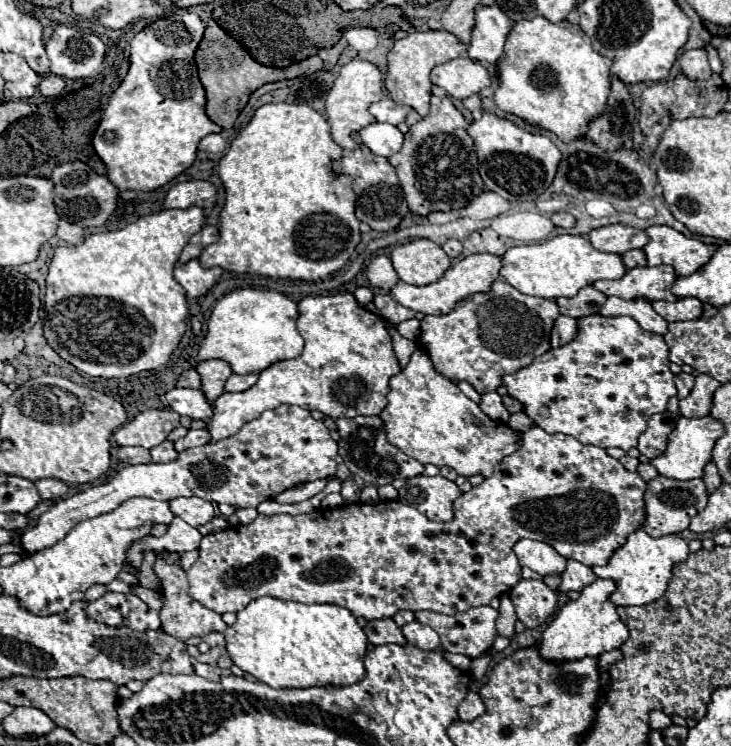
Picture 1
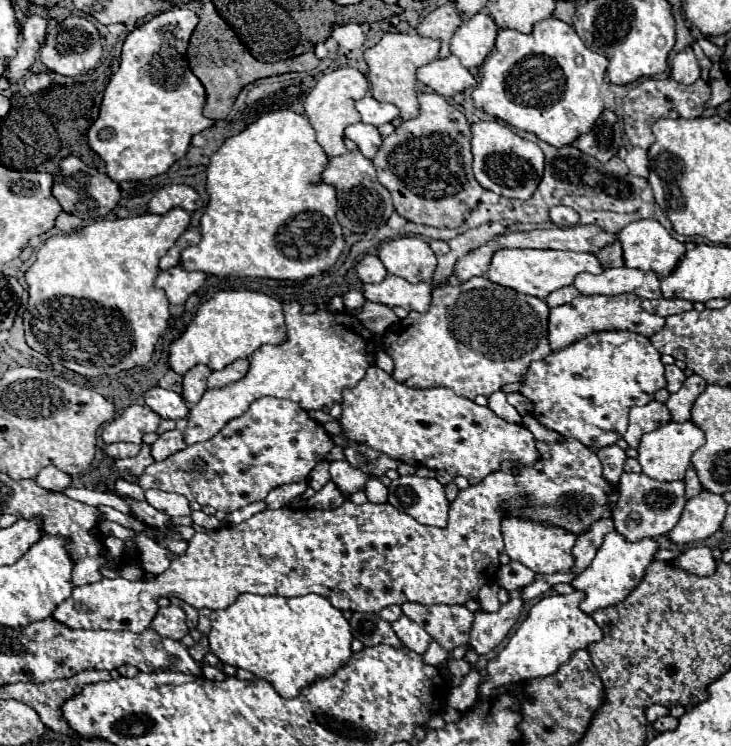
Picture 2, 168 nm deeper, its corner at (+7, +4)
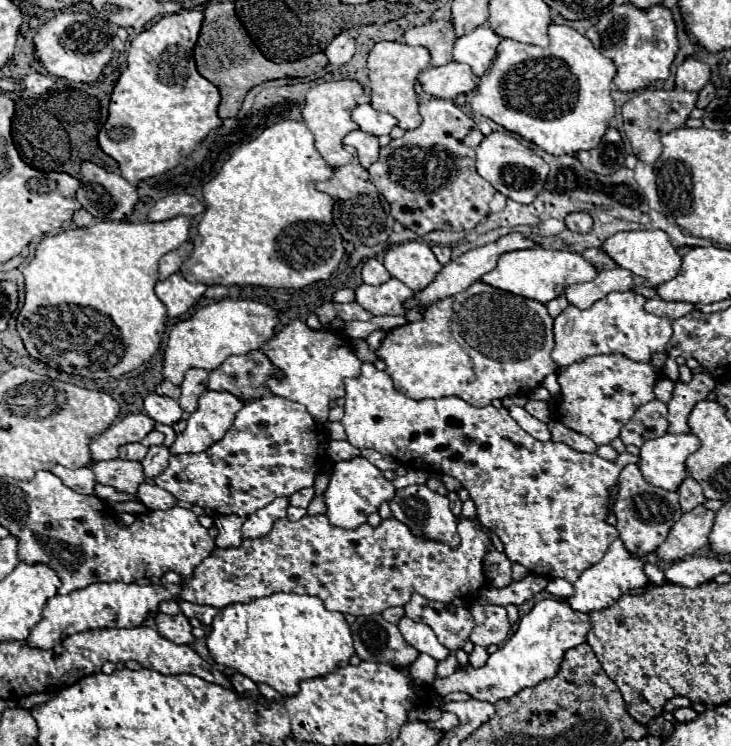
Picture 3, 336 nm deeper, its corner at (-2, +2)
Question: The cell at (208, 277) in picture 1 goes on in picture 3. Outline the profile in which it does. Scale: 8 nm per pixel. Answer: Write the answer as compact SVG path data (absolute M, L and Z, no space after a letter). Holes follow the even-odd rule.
M179 272L171 274L165 282L155 284L155 294L165 304L169 318L185 314L203 296L205 290L205 284L191 284Z

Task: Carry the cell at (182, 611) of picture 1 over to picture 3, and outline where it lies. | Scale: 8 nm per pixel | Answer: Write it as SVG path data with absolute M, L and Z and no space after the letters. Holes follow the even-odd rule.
M159 612L155 616L155 624L157 624L157 632L175 644L191 644L195 640L191 634L191 624L183 614L169 616Z

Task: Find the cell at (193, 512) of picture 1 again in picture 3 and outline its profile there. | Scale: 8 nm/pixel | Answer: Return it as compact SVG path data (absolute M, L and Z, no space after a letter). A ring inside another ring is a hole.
M143 482L143 484L139 484L137 500L143 502L149 510L157 510L157 508L159 508L159 510L167 510L167 508L173 508L173 506L175 506L175 498L173 498L167 490L159 488L159 486L153 484L153 482Z

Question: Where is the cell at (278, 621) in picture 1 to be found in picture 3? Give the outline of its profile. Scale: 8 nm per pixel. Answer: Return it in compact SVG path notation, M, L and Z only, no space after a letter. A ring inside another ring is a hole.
M283 592L221 608L213 618L207 648L217 664L237 670L255 684L269 684L283 698L295 696L303 680L327 676L347 666L355 654L351 630L341 612L325 610L315 596Z

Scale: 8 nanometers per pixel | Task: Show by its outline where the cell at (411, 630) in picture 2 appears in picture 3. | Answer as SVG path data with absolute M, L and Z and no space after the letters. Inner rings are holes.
M405 616L405 618L401 618L401 622L397 624L397 628L399 628L399 632L401 632L401 636L405 638L407 644L411 644L419 652L429 654L435 660L443 660L443 658L447 658L451 654L451 650L445 648L437 640L435 632L427 624L415 622L415 620L411 620L411 618Z

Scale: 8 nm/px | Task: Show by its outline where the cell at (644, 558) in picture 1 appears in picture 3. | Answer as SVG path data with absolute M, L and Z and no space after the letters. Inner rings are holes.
M613 540L613 544L609 546L607 554L603 556L603 560L595 566L591 566L591 570L585 570L579 580L573 584L575 586L575 594L567 598L569 606L577 612L593 612L593 610L603 610L609 608L621 594L625 594L631 588L645 588L645 572L643 572L643 564L641 560L633 558L621 540Z

